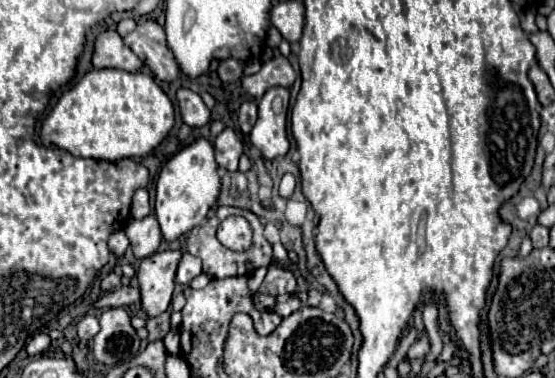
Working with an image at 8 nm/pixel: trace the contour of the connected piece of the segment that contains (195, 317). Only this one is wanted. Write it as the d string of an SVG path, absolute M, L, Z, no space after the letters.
M247 276L211 280L205 288L201 288L201 290L185 288L183 294L187 298L187 304L181 310L183 322L179 328L179 338L181 338L179 346L215 346L215 350L211 350L211 358L215 358L215 362L223 362L223 360L219 360L219 358L223 358L223 338L227 338L227 326L237 312L249 314L255 322L255 330L263 336L271 334L281 322L281 316L277 312L273 312L273 310L259 312L255 308L253 296L249 294L247 287Z

